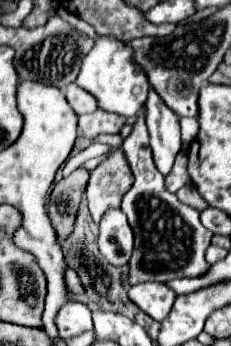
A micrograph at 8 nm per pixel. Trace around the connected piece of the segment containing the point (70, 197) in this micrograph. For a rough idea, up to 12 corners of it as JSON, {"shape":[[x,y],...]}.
{"shape":[[79,167],[53,187],[49,219],[61,241],[73,225],[89,171]]}

